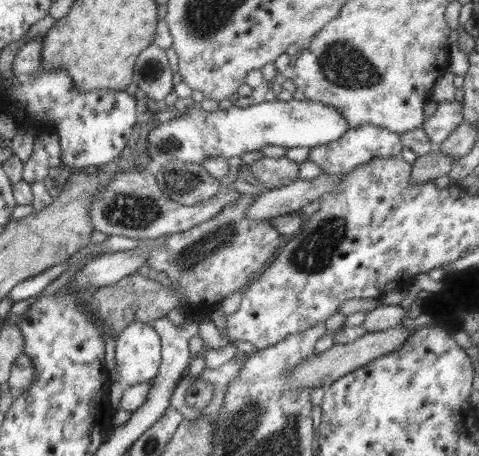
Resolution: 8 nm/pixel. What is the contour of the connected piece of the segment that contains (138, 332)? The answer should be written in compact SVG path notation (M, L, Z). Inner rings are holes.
M131 322L117 335L118 381L125 387L151 381L158 374L161 356L161 336L151 323Z

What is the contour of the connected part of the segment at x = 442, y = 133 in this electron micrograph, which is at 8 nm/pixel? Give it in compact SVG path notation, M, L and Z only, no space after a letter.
M458 100L440 102L436 113L425 119L421 129L428 136L430 144L437 147L456 130L463 118L462 104Z

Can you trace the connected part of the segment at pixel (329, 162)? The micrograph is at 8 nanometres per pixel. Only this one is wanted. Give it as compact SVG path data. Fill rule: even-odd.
M360 125L356 128L349 129L342 138L336 142L312 147L308 161L314 162L326 174L339 175L348 172L363 162L373 160L373 158L388 157L400 154L402 151L400 135L389 132L388 130L373 126Z

